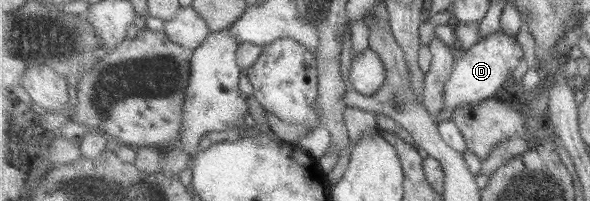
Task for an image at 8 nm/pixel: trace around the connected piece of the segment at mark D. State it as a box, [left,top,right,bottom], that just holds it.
[444,31,524,111]

